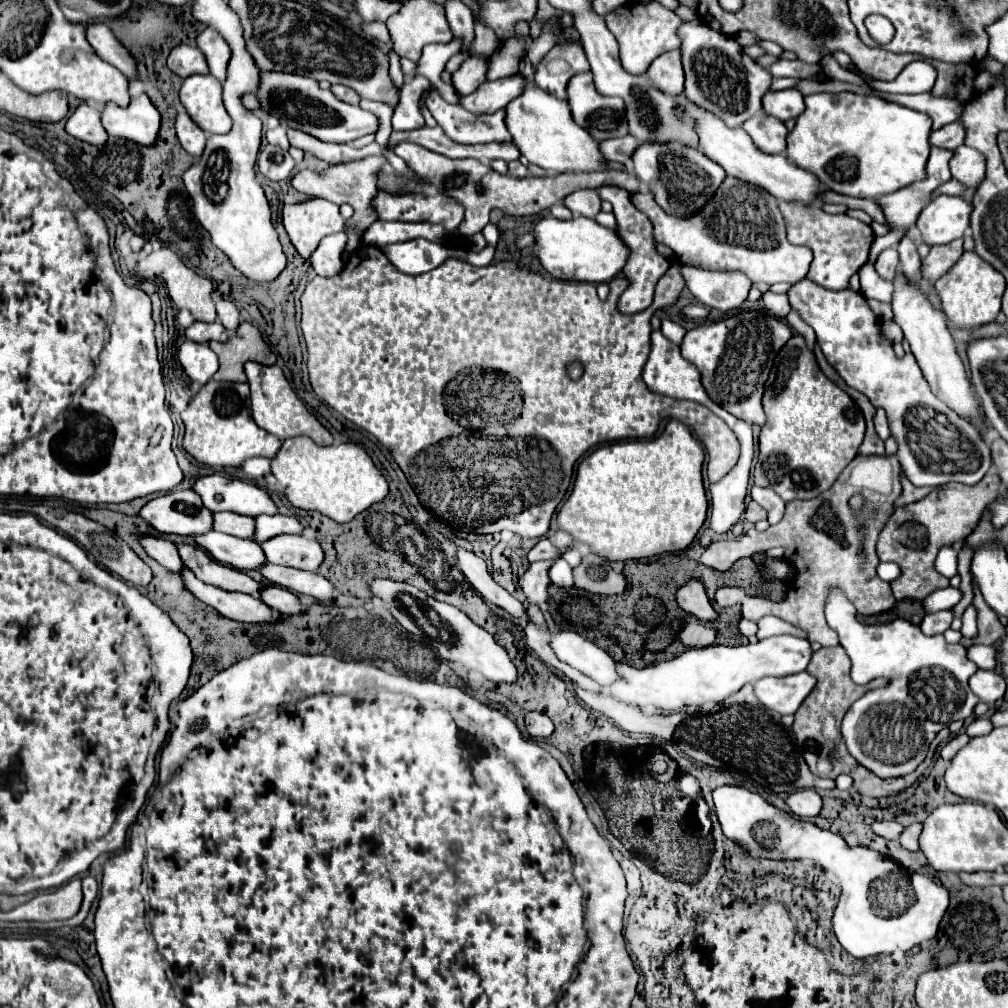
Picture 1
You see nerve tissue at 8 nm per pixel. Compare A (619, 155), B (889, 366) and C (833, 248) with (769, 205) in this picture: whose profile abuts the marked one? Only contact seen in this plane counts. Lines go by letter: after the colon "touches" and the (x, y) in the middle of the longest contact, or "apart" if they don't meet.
A: apart
B: touches (800, 280)
C: touches (792, 242)

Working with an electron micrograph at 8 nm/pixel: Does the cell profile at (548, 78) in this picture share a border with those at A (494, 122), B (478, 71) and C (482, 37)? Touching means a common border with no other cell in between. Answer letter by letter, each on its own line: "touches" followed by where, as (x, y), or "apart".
A: apart
B: apart
C: apart

